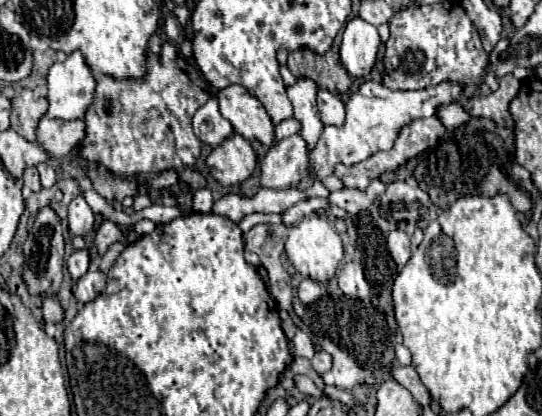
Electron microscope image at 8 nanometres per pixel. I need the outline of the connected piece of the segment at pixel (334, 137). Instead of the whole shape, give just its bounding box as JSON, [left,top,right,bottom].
[310,81,462,181]

